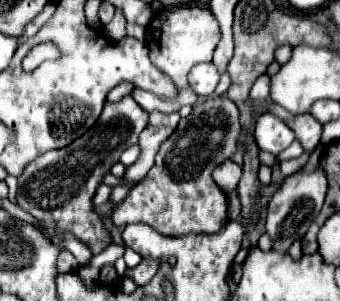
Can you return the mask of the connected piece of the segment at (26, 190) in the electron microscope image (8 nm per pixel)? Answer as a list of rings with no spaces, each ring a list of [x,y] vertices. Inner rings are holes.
[[[126,95],[116,103],[106,103],[100,119],[88,133],[78,137],[74,143],[70,143],[64,149],[54,149],[38,159],[32,161],[24,169],[24,173],[18,177],[18,205],[40,219],[46,227],[56,231],[70,231],[78,239],[90,245],[92,253],[100,253],[108,241],[110,235],[102,221],[98,221],[98,215],[92,207],[94,191],[98,189],[102,175],[110,171],[110,167],[120,159],[122,145],[138,143],[140,131],[148,123],[148,113],[138,107],[138,103]],[[116,145],[116,147],[108,147]]]

